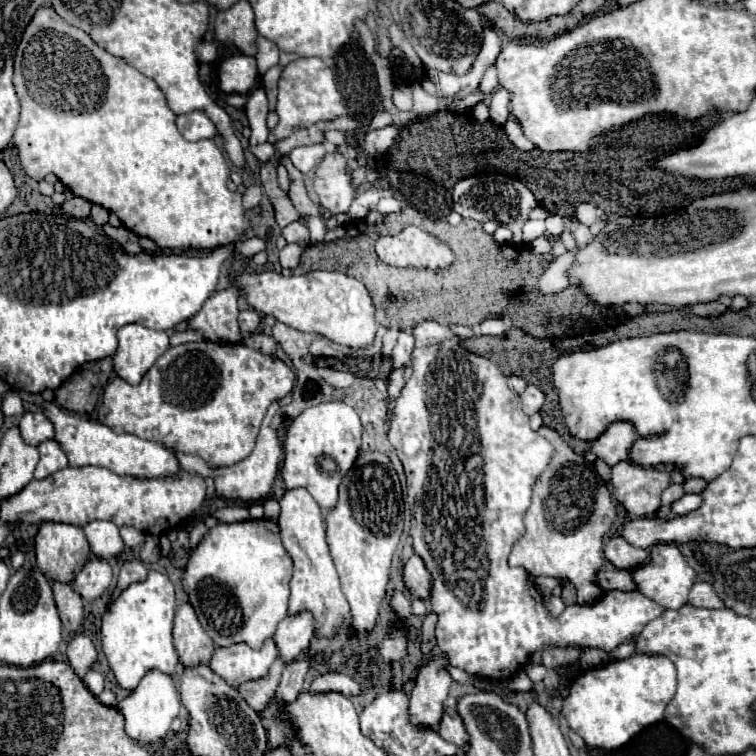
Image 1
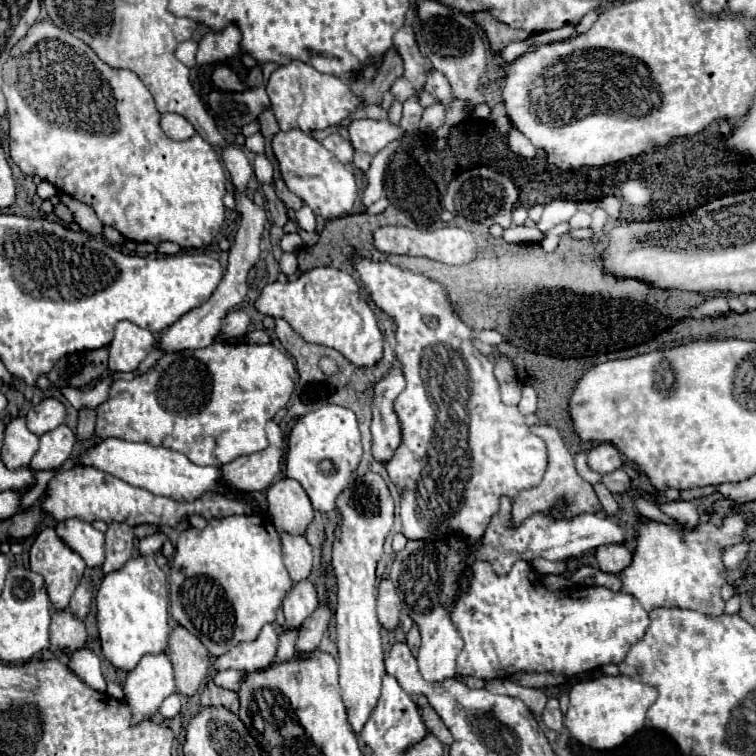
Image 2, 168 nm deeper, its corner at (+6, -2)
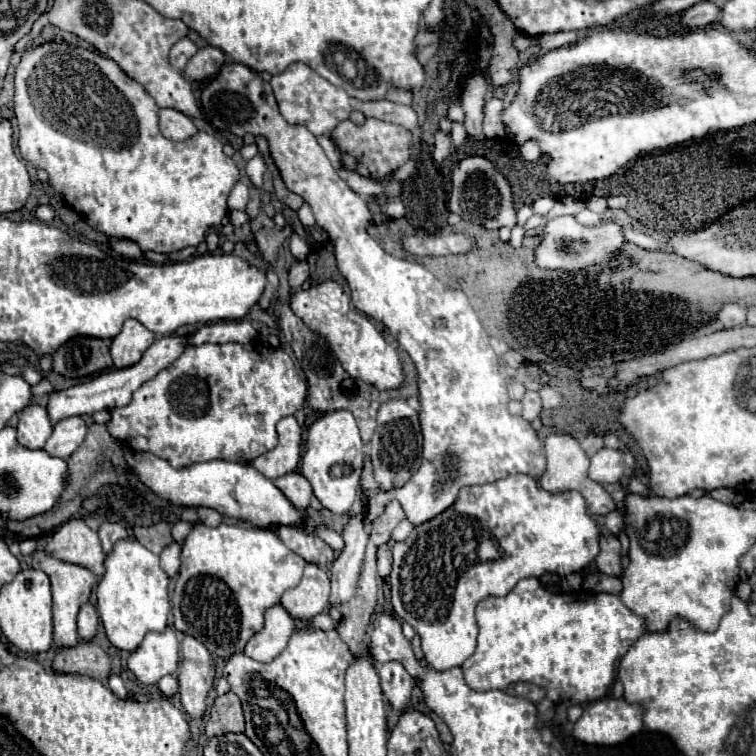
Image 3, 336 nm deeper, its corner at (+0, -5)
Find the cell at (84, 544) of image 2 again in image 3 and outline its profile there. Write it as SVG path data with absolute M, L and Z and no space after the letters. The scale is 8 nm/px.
M70 519L54 531L44 545L46 555L64 563L74 563L90 569L94 575L104 575L104 557L98 533L92 531L82 519Z

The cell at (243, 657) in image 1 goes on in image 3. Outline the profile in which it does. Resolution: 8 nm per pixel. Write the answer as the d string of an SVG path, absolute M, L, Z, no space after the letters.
M276 603L266 611L264 623L268 625L264 625L262 631L248 641L244 653L256 661L268 663L286 647L290 635L294 633L294 619L280 603Z

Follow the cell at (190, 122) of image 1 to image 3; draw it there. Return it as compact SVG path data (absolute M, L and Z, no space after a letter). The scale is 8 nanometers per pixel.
M160 109L158 121L160 121L162 135L172 141L184 141L198 131L192 123L192 117L184 115L176 109Z

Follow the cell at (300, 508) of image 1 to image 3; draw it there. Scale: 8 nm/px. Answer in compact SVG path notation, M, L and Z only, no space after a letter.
M294 471L294 473L286 473L278 479L274 479L274 485L294 503L294 507L298 509L306 509L310 505L310 497L312 497L312 487L308 483L308 479Z

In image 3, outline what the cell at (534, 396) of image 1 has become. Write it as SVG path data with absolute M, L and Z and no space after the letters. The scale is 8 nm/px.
M526 391L524 399L522 399L522 405L524 405L524 411L522 411L522 417L526 421L534 421L540 411L542 411L542 403L540 403L540 395L536 391Z

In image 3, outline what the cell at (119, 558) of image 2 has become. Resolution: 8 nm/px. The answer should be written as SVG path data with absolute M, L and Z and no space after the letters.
M106 519L106 521L102 521L102 525L98 529L98 537L102 541L102 549L108 553L116 541L128 537L128 531L126 531L126 527L122 523Z

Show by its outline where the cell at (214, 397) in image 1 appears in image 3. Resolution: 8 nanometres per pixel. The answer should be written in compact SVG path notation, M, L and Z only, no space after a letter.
M204 343L198 347L186 347L170 367L162 369L154 379L134 391L132 401L126 407L112 409L108 431L114 439L126 443L134 451L148 451L166 459L174 469L214 459L248 463L276 447L276 423L286 415L294 415L302 407L304 399L306 383L298 375L296 365L286 351L272 347L248 351L240 343Z

